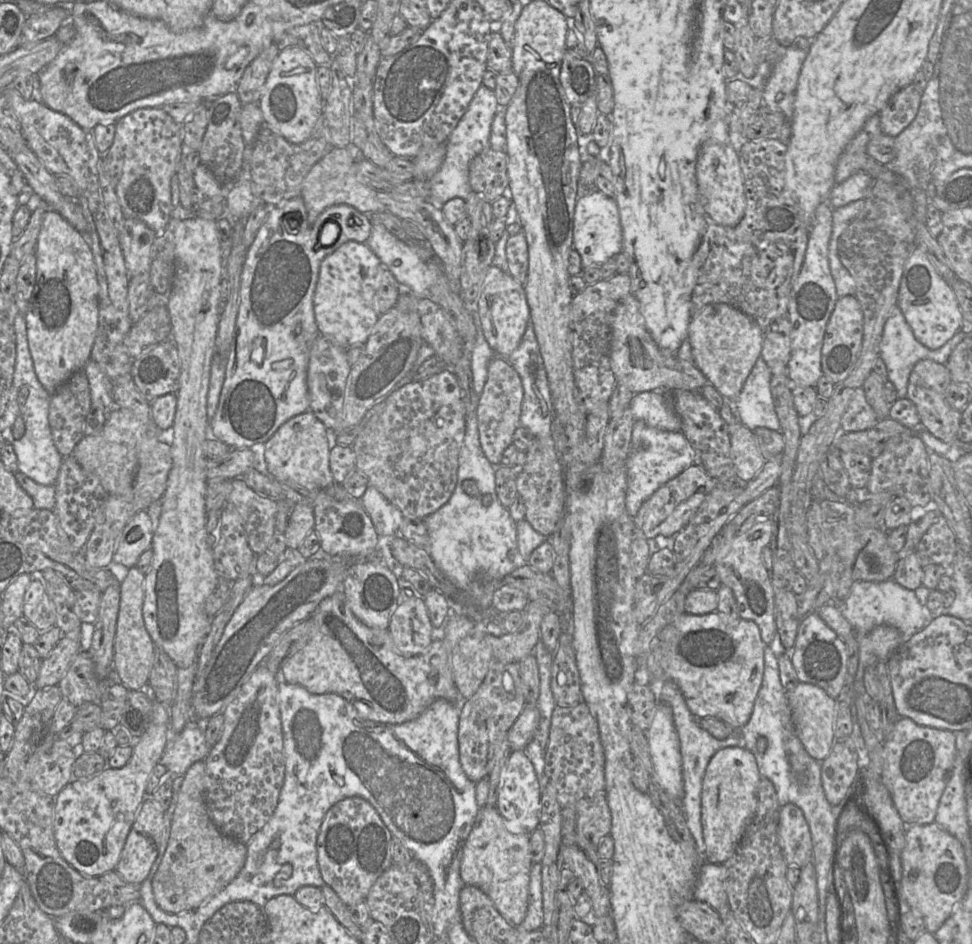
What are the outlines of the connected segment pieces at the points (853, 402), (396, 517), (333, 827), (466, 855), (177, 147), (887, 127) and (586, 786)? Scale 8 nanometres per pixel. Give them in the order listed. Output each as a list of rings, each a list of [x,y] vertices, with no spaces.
[[[863,387],[857,388],[841,418],[842,432],[858,432],[873,428],[880,419],[866,400]]]
[[[369,485],[359,501],[370,516],[380,537],[399,535],[404,519],[402,512],[374,486]]]
[[[358,796],[338,801],[327,811],[317,837],[318,866],[324,882],[347,906],[366,901],[376,880],[393,864],[392,843],[391,832],[368,801]]]
[[[483,806],[464,845],[460,876],[465,885],[475,886],[494,903],[498,912],[511,925],[521,924],[527,913],[530,870],[530,834],[507,824],[496,807]]]
[[[144,107],[127,114],[115,126],[114,141],[102,155],[104,170],[111,178],[124,218],[139,220],[158,233],[167,226],[173,212],[171,178],[184,151],[182,124],[176,123],[162,107]]]
[[[913,83],[892,95],[877,114],[882,134],[896,138],[907,128],[918,113],[921,98],[922,91]]]
[[[584,701],[572,707],[556,705],[551,719],[545,752],[544,774],[556,792],[561,806],[574,806],[578,801],[605,791],[605,756],[598,722]]]

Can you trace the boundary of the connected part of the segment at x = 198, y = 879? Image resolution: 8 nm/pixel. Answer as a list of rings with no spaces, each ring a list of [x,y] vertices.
[[[200,760],[184,775],[168,846],[152,880],[156,903],[172,914],[196,909],[222,891],[237,877],[247,857],[246,845],[225,836],[210,818],[205,802],[205,773],[205,762]]]

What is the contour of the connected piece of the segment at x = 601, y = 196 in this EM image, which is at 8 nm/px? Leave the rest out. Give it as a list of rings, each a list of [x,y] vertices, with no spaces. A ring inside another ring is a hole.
[[[597,189],[578,197],[574,213],[573,248],[581,256],[582,268],[602,266],[623,251],[623,234],[616,200]]]

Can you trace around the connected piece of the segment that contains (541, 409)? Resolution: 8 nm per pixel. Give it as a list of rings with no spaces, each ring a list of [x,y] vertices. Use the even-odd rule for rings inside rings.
[[[531,319],[527,324],[519,346],[507,357],[507,360],[519,374],[523,385],[520,426],[526,427],[535,437],[551,436],[554,410],[547,373]]]

